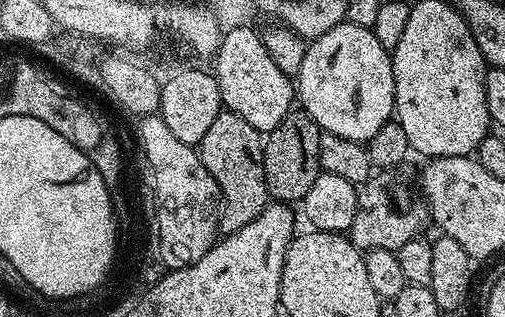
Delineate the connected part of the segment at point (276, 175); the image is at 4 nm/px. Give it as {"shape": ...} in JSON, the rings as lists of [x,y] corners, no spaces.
{"shape":[[[301,108],[292,109],[292,112],[266,135],[263,145],[263,169],[270,199],[286,204],[303,200],[321,171],[319,167],[321,136],[321,129]]]}

